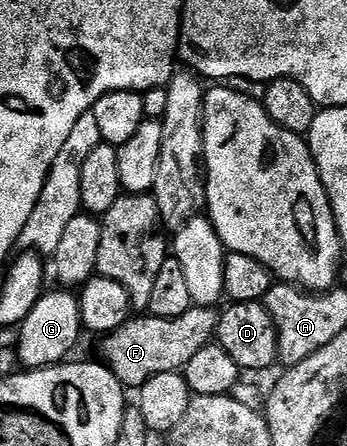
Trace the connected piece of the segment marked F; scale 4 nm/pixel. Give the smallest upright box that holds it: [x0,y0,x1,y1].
[99,306,218,389]

